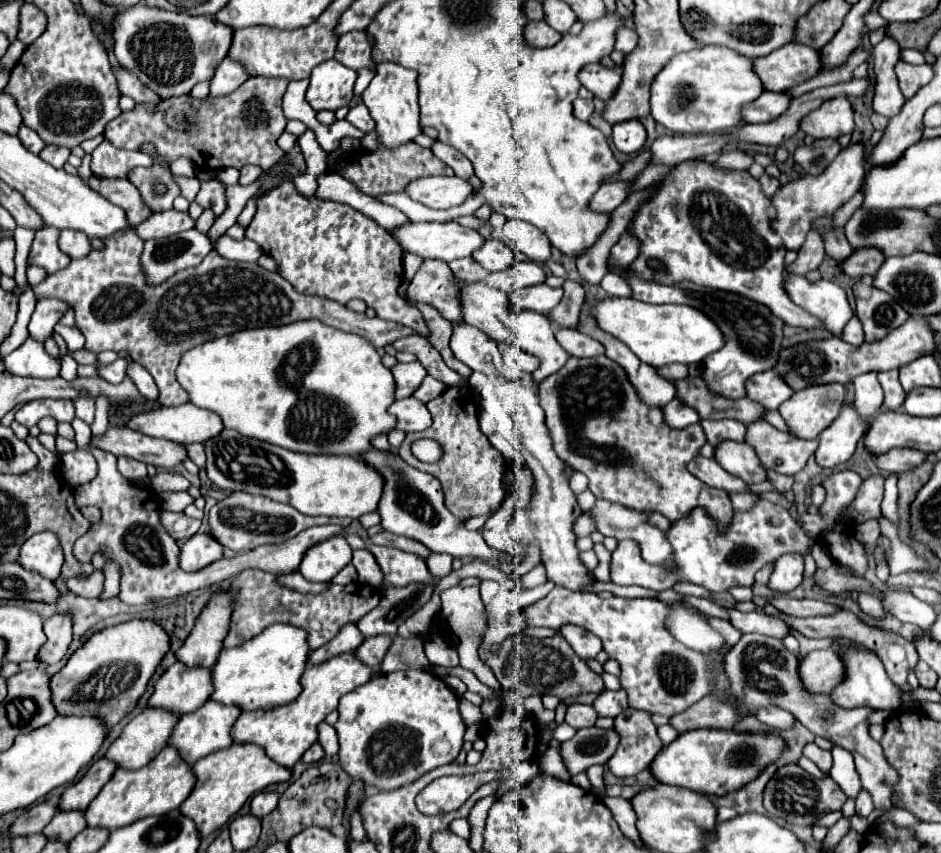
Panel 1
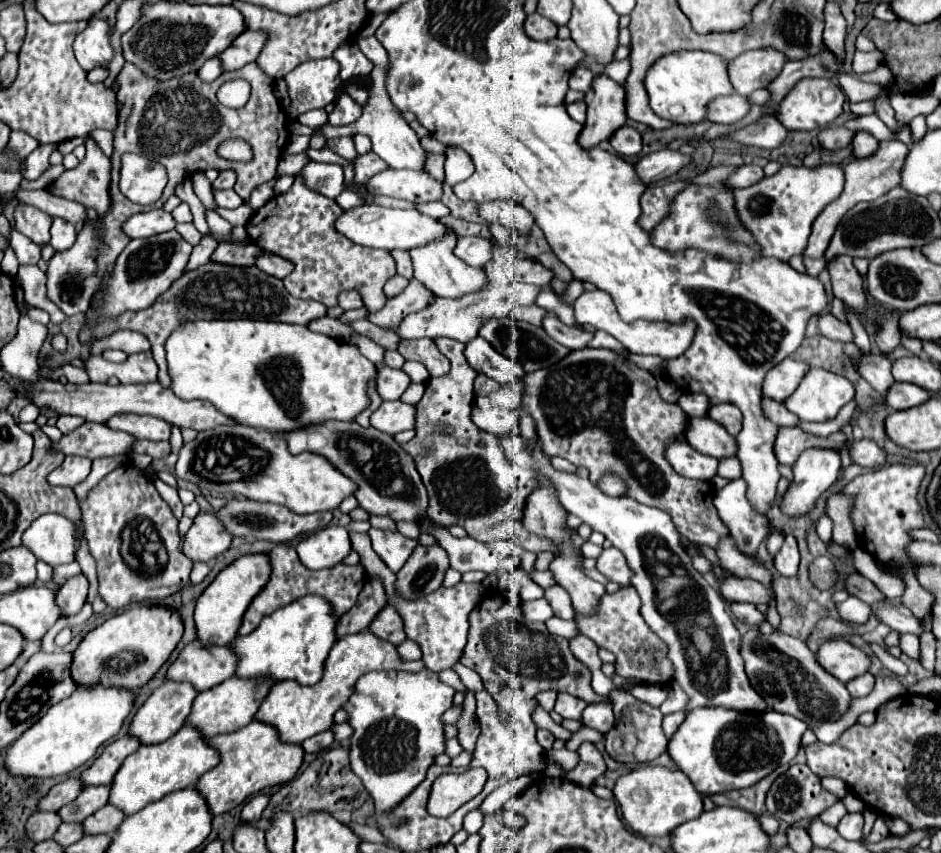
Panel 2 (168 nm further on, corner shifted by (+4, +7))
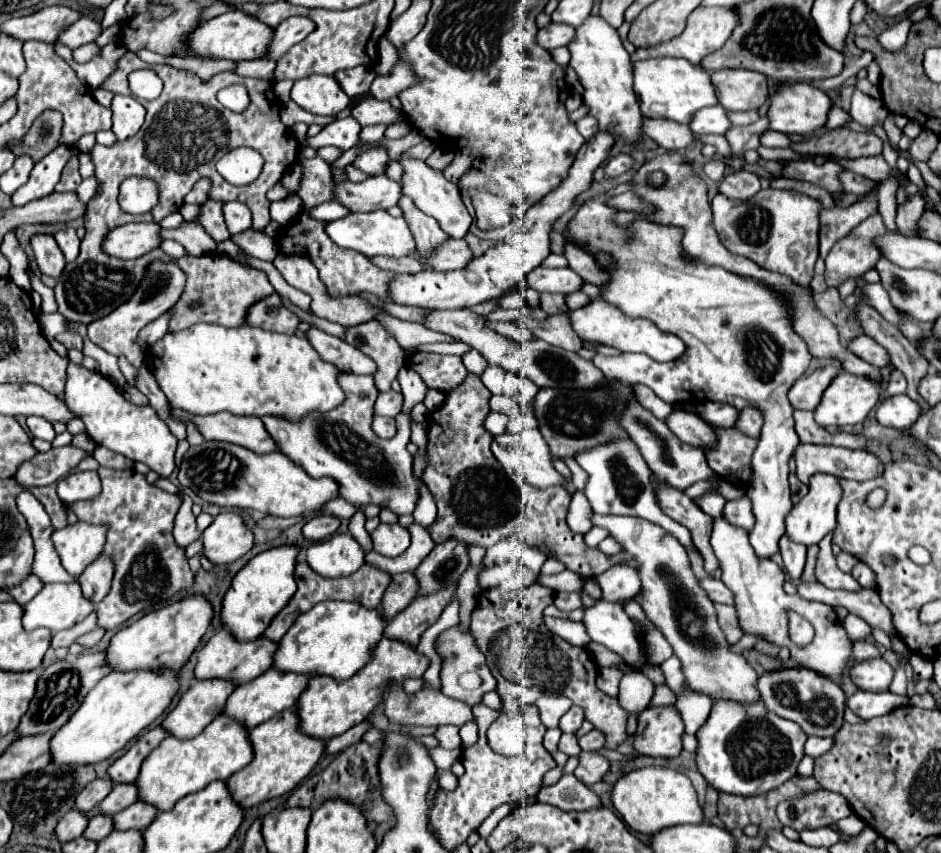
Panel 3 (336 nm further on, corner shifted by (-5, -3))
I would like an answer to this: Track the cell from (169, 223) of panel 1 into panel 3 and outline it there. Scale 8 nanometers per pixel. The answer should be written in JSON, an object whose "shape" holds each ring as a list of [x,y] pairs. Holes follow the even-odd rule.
{"shape":[[[127,223],[107,233],[101,249],[117,259],[137,259],[161,245],[157,223]]]}

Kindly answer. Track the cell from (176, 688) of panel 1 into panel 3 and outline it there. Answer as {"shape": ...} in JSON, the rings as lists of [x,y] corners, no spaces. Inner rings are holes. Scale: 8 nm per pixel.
{"shape":[[[221,629],[199,651],[199,663],[195,667],[195,675],[197,675],[197,679],[229,679],[229,681],[235,681],[237,685],[241,685],[241,683],[251,681],[257,675],[265,673],[267,669],[271,669],[273,655],[277,649],[279,649],[279,643],[275,643],[263,635],[253,641],[239,641],[227,629]]]}

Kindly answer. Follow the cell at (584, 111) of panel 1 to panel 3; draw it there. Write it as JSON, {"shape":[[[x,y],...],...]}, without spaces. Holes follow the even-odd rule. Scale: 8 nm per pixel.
{"shape":[[[583,117],[577,123],[577,131],[585,137],[585,141],[589,141],[589,139],[593,139],[597,135],[597,123],[593,123],[593,119],[589,119],[589,117]]]}

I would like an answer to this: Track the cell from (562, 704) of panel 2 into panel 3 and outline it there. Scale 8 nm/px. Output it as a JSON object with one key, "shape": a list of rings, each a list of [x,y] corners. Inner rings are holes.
{"shape":[[[571,707],[571,709],[563,715],[563,719],[561,719],[561,723],[559,723],[559,729],[561,729],[563,733],[577,733],[577,729],[581,727],[581,723],[583,723],[581,707]]]}

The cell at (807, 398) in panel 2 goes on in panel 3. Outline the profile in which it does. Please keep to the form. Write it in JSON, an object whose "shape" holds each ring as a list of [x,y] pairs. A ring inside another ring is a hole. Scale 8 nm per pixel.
{"shape":[[[843,371],[825,391],[821,405],[815,411],[815,421],[821,427],[857,425],[881,399],[881,383],[869,377],[857,377]]]}

